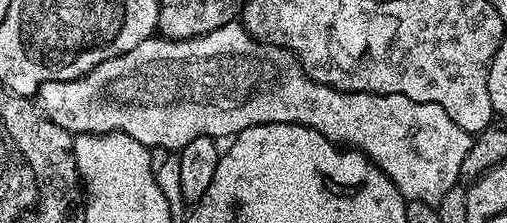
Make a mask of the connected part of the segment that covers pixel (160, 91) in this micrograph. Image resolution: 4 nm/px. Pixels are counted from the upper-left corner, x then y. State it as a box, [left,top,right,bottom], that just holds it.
[36,22,472,206]

